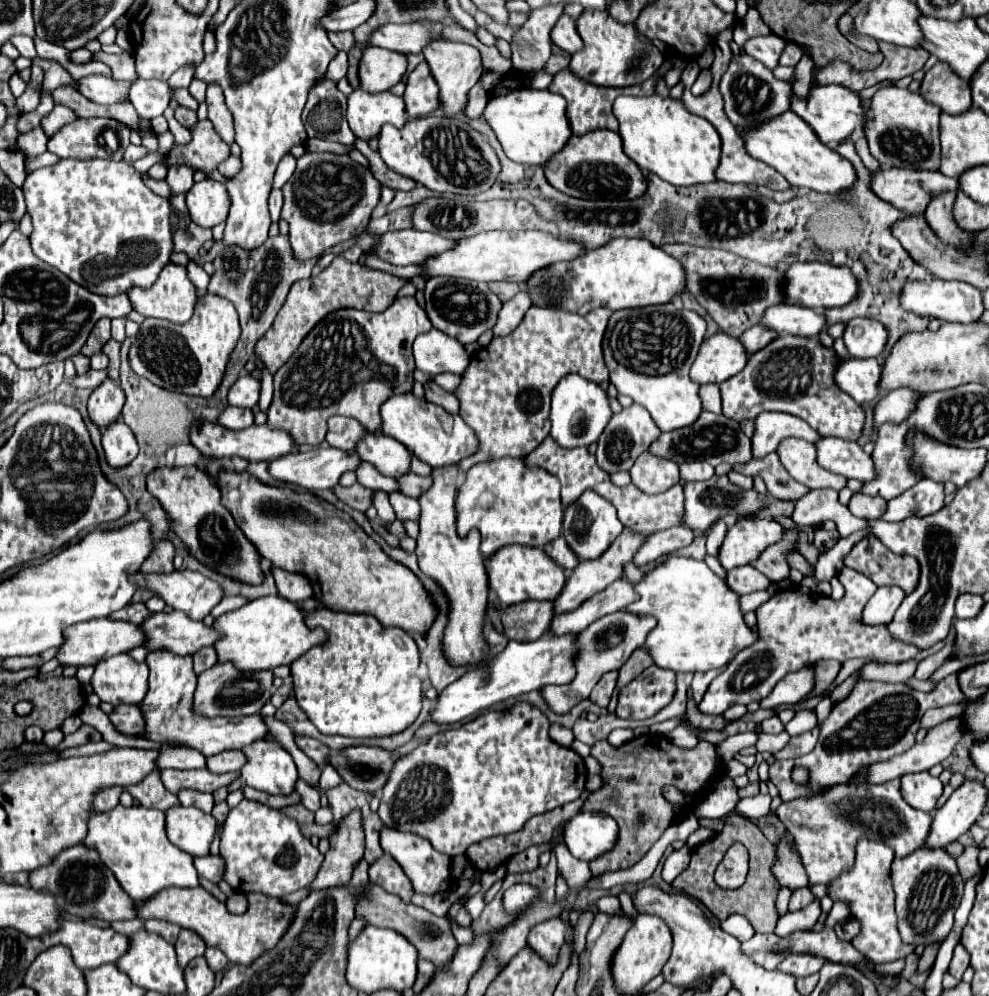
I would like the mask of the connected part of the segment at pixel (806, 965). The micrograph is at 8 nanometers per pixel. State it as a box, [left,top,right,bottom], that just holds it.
[777,954,825,978]

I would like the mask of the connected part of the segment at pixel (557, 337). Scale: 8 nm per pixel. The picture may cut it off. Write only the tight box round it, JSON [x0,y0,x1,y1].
[455,306,611,472]

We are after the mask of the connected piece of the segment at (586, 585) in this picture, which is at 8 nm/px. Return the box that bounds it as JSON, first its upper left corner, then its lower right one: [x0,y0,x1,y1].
[553,528,645,616]

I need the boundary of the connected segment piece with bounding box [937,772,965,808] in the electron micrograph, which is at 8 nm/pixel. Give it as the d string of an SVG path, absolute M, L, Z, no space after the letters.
M957 772L957 774L953 774L953 776L951 776L951 780L949 780L949 784L945 786L945 792L943 792L941 800L937 802L937 808L939 808L939 806L943 806L943 804L945 804L945 800L947 800L947 798L949 798L949 796L951 796L951 794L953 794L953 792L963 784L963 782L965 782L963 774L959 774L959 772Z

